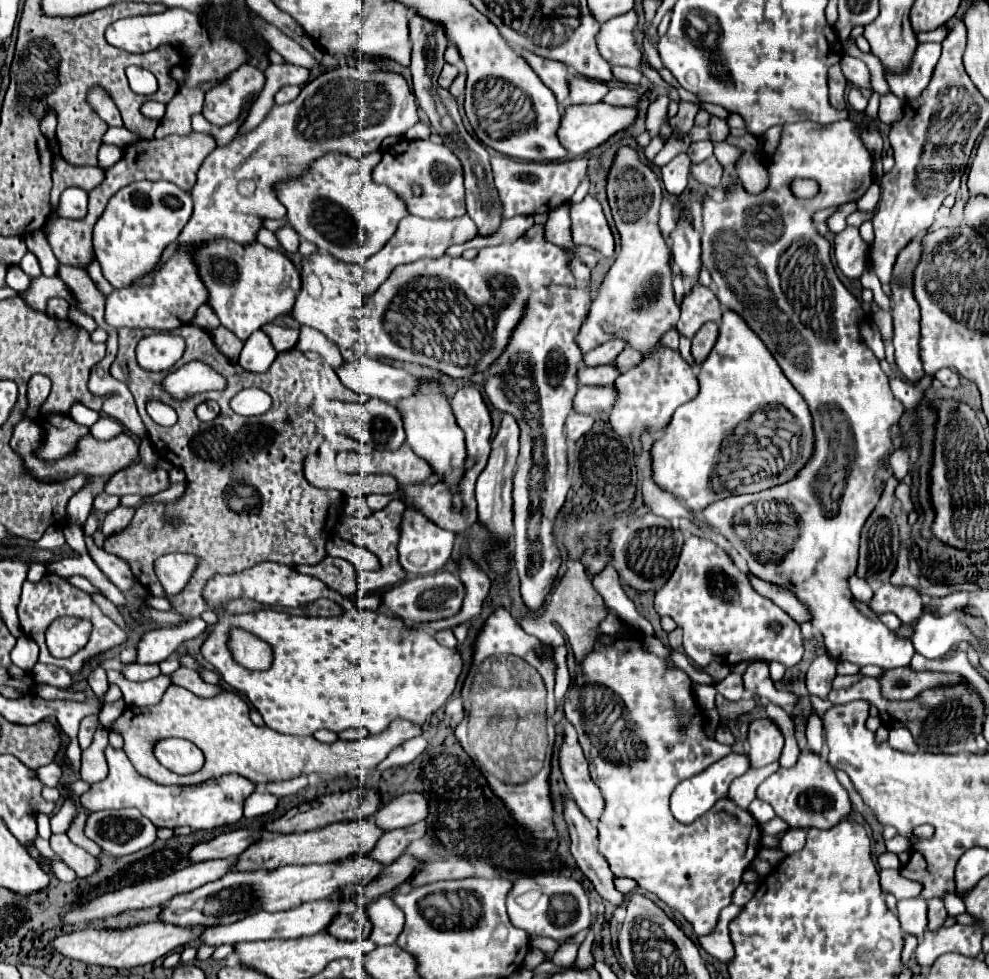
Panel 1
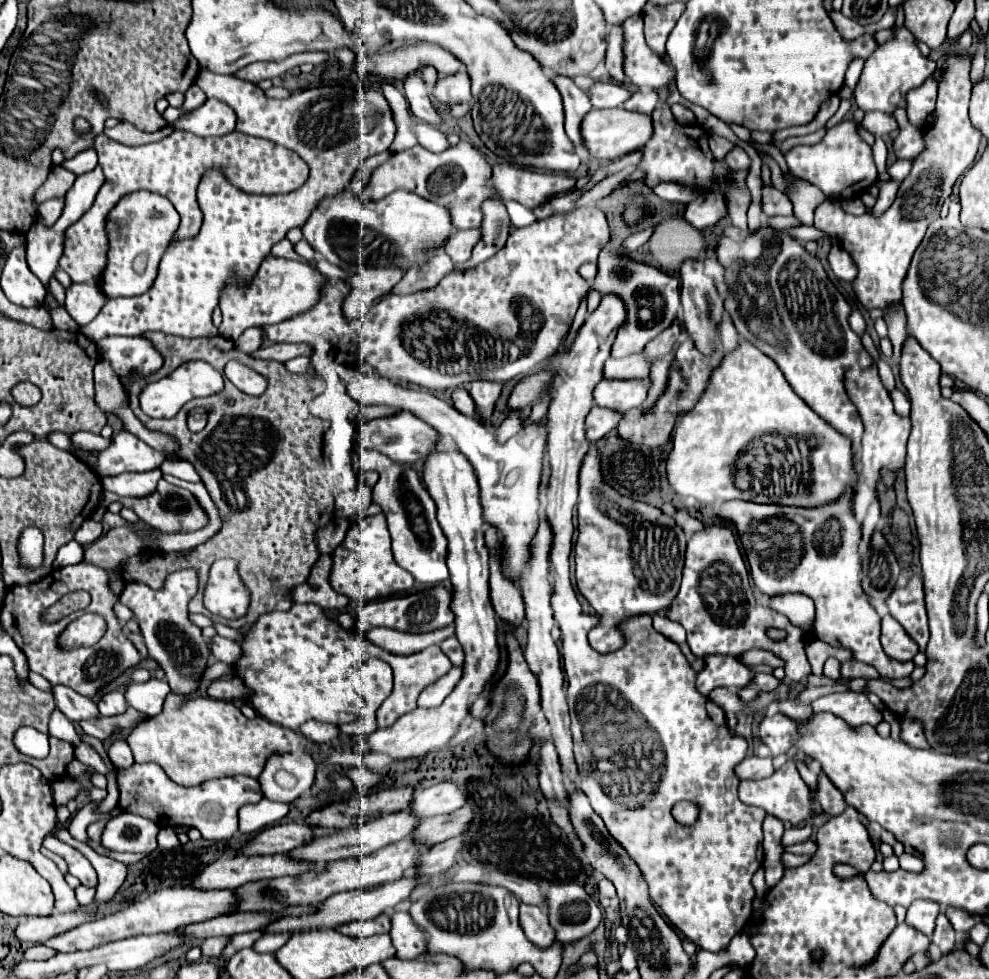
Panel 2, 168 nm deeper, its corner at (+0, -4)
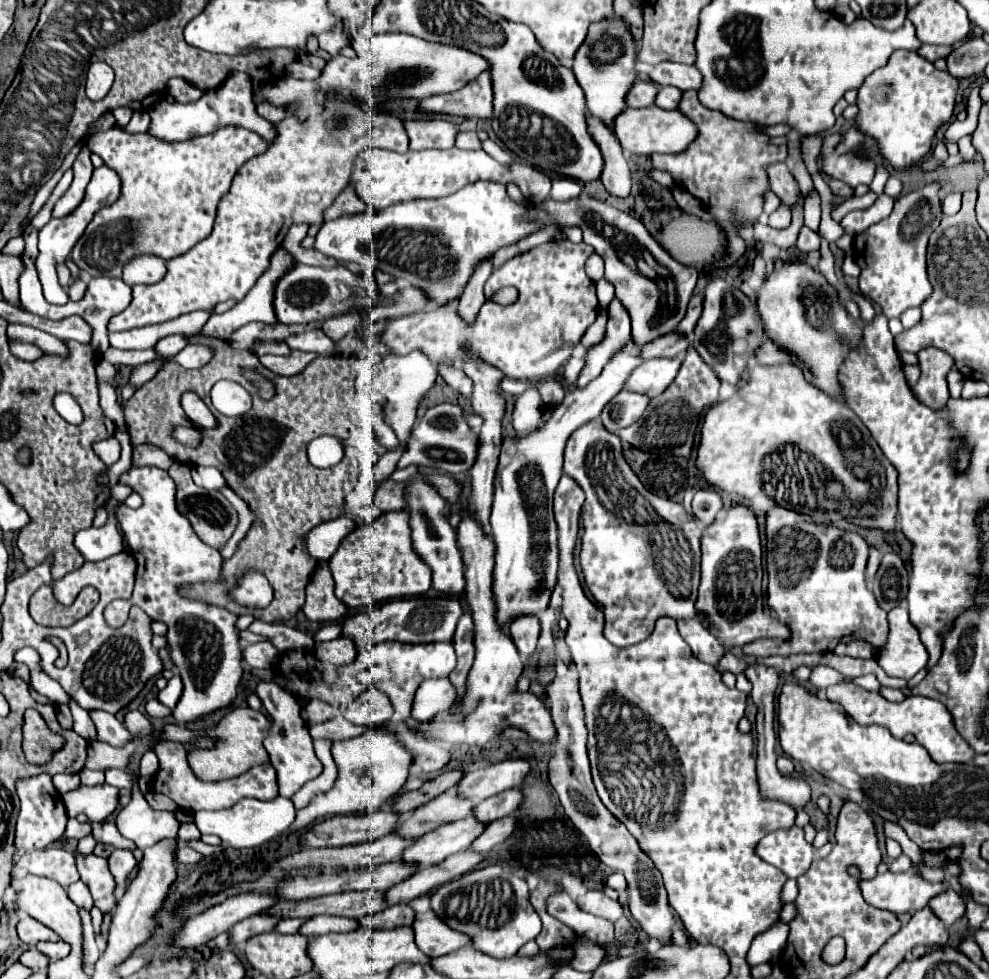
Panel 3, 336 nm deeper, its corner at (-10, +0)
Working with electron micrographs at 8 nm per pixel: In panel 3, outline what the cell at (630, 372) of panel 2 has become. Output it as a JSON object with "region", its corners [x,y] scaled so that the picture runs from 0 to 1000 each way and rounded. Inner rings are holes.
{"region":[[[687,339],[670,341],[650,353],[650,368],[656,366],[683,366],[691,364],[697,355],[697,345]]]}

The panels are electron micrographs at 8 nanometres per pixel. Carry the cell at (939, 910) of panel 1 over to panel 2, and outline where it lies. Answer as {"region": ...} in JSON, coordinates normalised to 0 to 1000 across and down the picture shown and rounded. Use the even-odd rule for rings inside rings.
{"region":[[[951,932],[947,936],[947,944],[945,944],[945,952],[941,956],[941,964],[945,964],[953,974],[960,974],[968,966],[968,954],[966,954],[964,946],[960,944],[960,940],[956,938],[956,932]]]}

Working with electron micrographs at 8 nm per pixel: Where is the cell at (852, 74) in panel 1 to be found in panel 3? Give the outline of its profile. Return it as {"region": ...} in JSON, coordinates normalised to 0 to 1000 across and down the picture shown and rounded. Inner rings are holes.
{"region":[[[903,53],[893,69],[881,74],[869,90],[865,129],[887,143],[889,159],[905,174],[927,170],[941,157],[947,133],[964,118],[970,84],[947,72],[927,53]]]}

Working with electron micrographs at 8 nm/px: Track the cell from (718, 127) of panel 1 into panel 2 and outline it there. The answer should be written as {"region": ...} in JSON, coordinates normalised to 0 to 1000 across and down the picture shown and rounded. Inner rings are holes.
{"region":[[[741,149],[741,153],[735,155],[733,165],[741,174],[749,174],[749,172],[757,172],[759,170],[759,161],[757,161],[757,157],[749,149]]]}

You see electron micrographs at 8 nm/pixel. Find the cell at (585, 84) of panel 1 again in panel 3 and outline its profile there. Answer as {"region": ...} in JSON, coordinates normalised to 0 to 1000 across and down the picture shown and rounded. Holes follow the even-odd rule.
{"region":[[[642,84],[642,90],[638,90],[638,98],[634,98],[636,110],[654,110],[662,106],[662,98],[666,94],[666,86],[660,84]]]}

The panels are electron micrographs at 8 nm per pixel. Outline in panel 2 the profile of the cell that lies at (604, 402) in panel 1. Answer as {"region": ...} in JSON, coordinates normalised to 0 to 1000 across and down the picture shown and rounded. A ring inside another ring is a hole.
{"region":[[[608,388],[600,398],[600,413],[632,423],[644,417],[652,404],[654,390],[650,388]]]}

